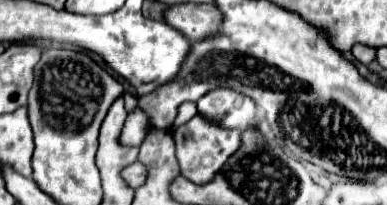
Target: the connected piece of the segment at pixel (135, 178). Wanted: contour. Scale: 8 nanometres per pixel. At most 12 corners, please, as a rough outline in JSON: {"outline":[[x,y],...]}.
{"outline":[[133,162],[123,170],[123,178],[131,188],[147,182],[147,168]]}

